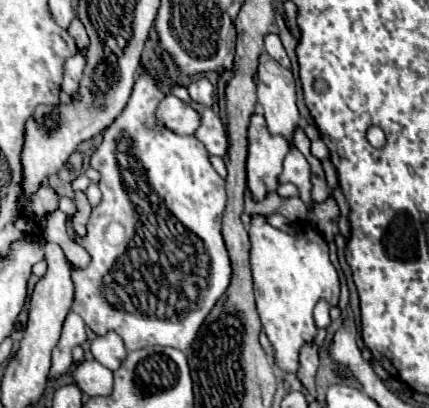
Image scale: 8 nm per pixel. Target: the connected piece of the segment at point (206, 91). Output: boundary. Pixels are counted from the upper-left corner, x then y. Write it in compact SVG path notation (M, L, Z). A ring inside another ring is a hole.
M198 78L198 80L192 82L190 88L188 88L190 98L192 98L194 102L198 102L198 104L208 106L208 108L214 104L214 92L216 92L216 88L214 88L206 78Z

